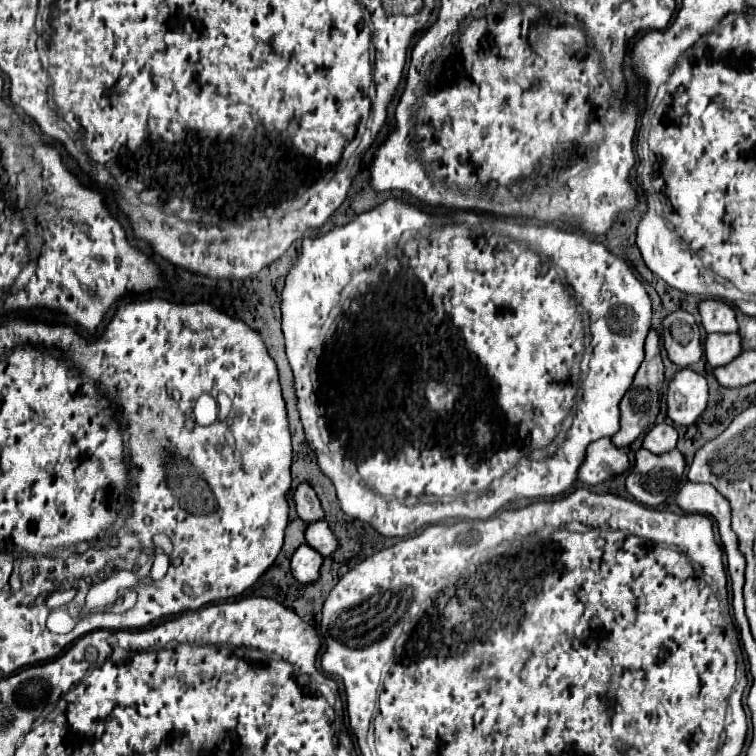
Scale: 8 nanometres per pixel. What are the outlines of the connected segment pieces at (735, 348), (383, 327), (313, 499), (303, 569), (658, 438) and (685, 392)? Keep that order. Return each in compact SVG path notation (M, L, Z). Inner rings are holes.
M708 334L704 342L704 350L706 350L706 360L712 368L726 366L742 352L740 336L738 334Z
M388 198L388 200L384 200L384 202L382 202L382 204L378 204L378 206L374 206L374 208L372 208L372 210L368 210L368 212L362 212L362 214L360 214L360 216L356 216L356 218L354 218L354 220L352 220L352 222L348 222L348 224L346 224L346 226L342 226L342 228L334 228L334 230L330 230L330 232L328 232L328 234L324 234L324 236L318 236L318 238L314 238L314 240L310 240L310 238L306 238L306 240L304 240L304 242L302 242L302 248L300 248L300 256L298 256L298 260L296 260L296 264L294 264L294 266L292 266L292 270L290 270L290 272L288 272L288 276L286 276L286 284L284 284L284 290L282 290L282 304L280 304L280 310L282 310L282 332L284 332L284 340L286 340L286 354L290 354L290 346L302 346L302 348L292 348L292 350L302 350L302 352L300 352L300 356L304 356L304 362L306 362L306 356L307 356L307 362L306 362L306 364L305 364L305 365L304 365L304 362L302 362L302 360L298 360L298 362L292 362L292 368L294 368L294 372L293 372L293 375L294 375L294 389L295 389L295 393L296 393L296 397L297 397L297 406L298 406L298 410L299 410L299 414L300 414L300 419L301 419L301 423L302 423L302 426L303 426L303 429L304 429L304 433L305 433L305 435L306 435L306 441L307 441L307 442L308 442L308 444L309 444L309 445L310 445L310 447L311 447L311 448L312 448L312 450L313 450L313 451L314 451L314 452L316 452L316 458L318 458L318 466L320 466L320 470L322 470L322 472L324 472L324 474L326 474L326 476L328 476L328 478L330 478L330 480L332 480L332 484L334 484L334 488L336 488L336 496L338 496L338 500L340 500L340 508L342 508L342 510L344 510L344 512L346 512L346 514L348 514L348 516L352 516L352 518L356 518L356 520L360 520L360 522L366 522L366 524L370 524L370 526L372 526L372 528L374 528L374 530L376 530L376 532L378 532L378 534L382 534L382 536L386 536L386 538L402 538L402 537L405 537L405 536L408 536L408 535L411 535L411 534L414 534L414 533L416 533L416 532L418 532L418 531L419 531L419 530L421 530L421 528L422 528L422 529L423 529L423 528L424 528L424 527L426 527L426 526L428 526L428 525L431 525L431 524L438 524L438 523L440 523L440 522L442 522L442 520L448 520L448 518L490 518L490 517L492 517L492 516L494 516L494 515L495 515L495 514L496 514L496 513L497 513L497 512L498 512L498 510L500 510L500 509L501 509L501 508L502 508L502 509L504 509L504 508L506 508L506 507L508 507L508 505L509 505L509 503L510 503L510 502L512 502L512 500L515 500L515 499L516 499L516 498L532 498L532 500L537 500L537 501L539 501L539 500L546 500L546 499L553 499L553 498L555 498L555 497L557 497L557 496L560 496L560 494L564 494L564 492L568 492L568 490L570 490L570 488L572 488L572 486L574 486L574 484L576 484L576 480L578 480L578 470L580 470L580 466L582 466L582 462L584 462L584 456L586 456L586 448L588 448L588 444L590 444L590 442L594 442L594 440L598 440L598 438L604 438L604 436L608 436L608 438L610 438L610 436L614 436L614 434L616 434L616 432L618 432L618 428L620 428L620 408L618 408L618 404L620 404L620 400L622 400L622 396L624 396L624 394L626 394L626 388L630 388L630 384L632 384L632 380L634 380L634 374L636 374L636 370L638 370L638 368L640 368L640 364L642 364L642 360L644 360L644 340L646 340L646 336L648 336L648 330L650 330L650 318L652 318L652 302L650 302L650 296L648 296L648 292L646 292L646 288L644 288L644 284L642 284L642 282L640 282L640 280L638 280L638 278L636 278L636 276L634 276L634 272L632 272L632 268L630 268L630 264L628 264L628 262L626 262L626 260L622 260L622 258L618 258L618 256L614 256L614 254L612 254L612 252L608 252L608 250L606 250L606 246L604 246L604 244L598 244L598 242L592 242L592 240L588 240L588 238L586 238L586 236L582 236L582 234L576 234L576 232L570 232L570 230L562 230L562 228L556 228L556 226L520 226L520 224L516 224L516 228L518 228L518 232L516 232L516 236L514 236L514 238L512 238L512 236L510 236L510 234L508 234L508 232L510 232L510 224L506 224L506 222L502 222L502 220L498 220L498 218L496 218L496 216L492 216L492 214L484 214L484 212L460 212L460 214L456 214L456 216L440 216L440 214L434 214L434 216L436 216L436 226L430 226L430 216L432 216L432 214L428 214L428 212L424 212L424 210L422 210L422 208L418 208L418 206L414 206L414 204L410 204L410 202L404 202L404 200L398 200L398 198ZM426 226L430 226L430 228L428 228L428 230L426 230L426 234L422 234L422 236L420 236L420 238L408 238L408 240L406 240L406 242L404 242L404 244L402 244L402 246L400 246L400 244L398 244L398 240L400 240L400 238L402 238L402 236L406 236L406 234L414 234L414 232L418 232L418 230L422 230L422 228L426 228ZM384 254L386 254L386 262L384 262L384 270L380 270L380 266L378 266L378 268L370 268L370 270L366 270L366 282L362 282L362 284L360 284L360 282L350 282L350 278L352 278L352 274L356 274L356 270L360 270L360 268L366 268L366 266L374 266L374 264L376 264L376 262L378 262L378 260L380 260L380 258L382 258L382 256L384 256ZM591 318L592 318L592 336L590 336L590 340L592 340L592 348L594 348L594 356L592 356L592 360L590 360L590 370L588 370L588 374L586 374L586 378L584 378L584 380L582 380L582 384L580 384L580 362L582 362L582 354L584 354L584 350L585 350L585 346L584 346L584 341L585 341L585 338L586 338L586 335L587 335L587 334L589 334L589 330L588 330L588 327L587 327L587 324L591 324ZM324 320L326 320L326 332L322 332L322 336L318 336L318 332L320 332L320 328L322 328L322 324L324 324ZM314 364L318 364L318 370L316 370L316 376L318 376L318 378L316 378L316 384L314 384L314 387L313 387L313 385L312 385L312 382L311 382L311 376L310 376L310 374L311 374L311 372L312 372L312 370L313 370L313 367L314 367ZM580 386L582 386L582 390L584 390L584 398L582 398L582 400L580 400L580 402L578 402L578 406L576 406L576 396L578 396L578 390L580 390ZM309 388L311 388L311 389L312 389L312 388L314 388L314 394L316 394L316 400L318 400L318 405L316 405L316 402L315 402L315 401L313 401L313 400L312 400L312 398L311 398L311 397L310 397L310 396L311 396L311 395L309 395L309 394L308 394L308 393L309 393L309 392L308 392L308 391L309 391ZM420 388L424 388L424 394L426 394L426 400L428 400L428 406L430 406L430 408L420 408ZM574 406L576 406L576 416L574 416L574 424L572 424L572 428L570 428L570 430L569 430L569 431L568 431L568 438L566 438L566 442L564 442L564 444L562 444L562 446L560 446L560 448L558 448L558 450L556 450L556 454L554 454L554 456L550 456L550 458L548 458L548 460L546 460L546 462L544 462L544 464L538 464L538 462L534 462L534 460L532 460L532 462L528 462L528 464L526 464L526 460L530 460L530 452L532 452L532 450L538 450L538 448L546 448L546 446L550 446L550 444L552 444L552 440L554 440L554 436L556 436L556 426L558 426L558 424L560 424L560 422L562 422L562 420L564 420L564 418L566 418L566 416L568 416L568 414L570 414L570 412L572 412L572 410L574 410ZM319 416L320 416L320 418L322 418L322 420L324 420L324 424L326 424L326 428L328 428L328 434L330 434L330 442L328 442L328 444L323 444L323 443L322 443L322 440L321 440L321 439L319 439L319 438L320 438L320 427L319 427L319 426L318 426L318 419L319 419ZM334 442L338 442L338 446L340 446L340 454L342 454L342 456L344 456L344 458L348 458L348 460L350 460L350 462L352 462L352 464L354 464L354 468L356 468L356 472L358 472L358 482L362 482L362 484L358 484L358 482L352 482L352 480L354 480L354 478L352 478L352 476L350 476L350 478L348 478L348 476L346 476L346 474L344 474L344 472L342 472L342 470L340 470L340 466L334 466L334 462L336 462L336 463L337 463L337 464L338 464L338 453L334 453Z
M308 482L298 486L298 490L294 492L294 502L296 502L296 508L298 508L298 516L306 524L324 520L324 510L320 506L320 500L318 500L316 492L312 490L312 486Z
M302 544L294 556L292 556L292 574L300 584L312 584L320 578L320 566L322 566L322 556L310 546Z
M656 424L646 434L642 446L652 454L664 454L668 450L674 450L676 442L678 442L678 432L672 424Z
M684 368L668 384L668 418L674 424L690 426L708 404L708 382L702 374Z

